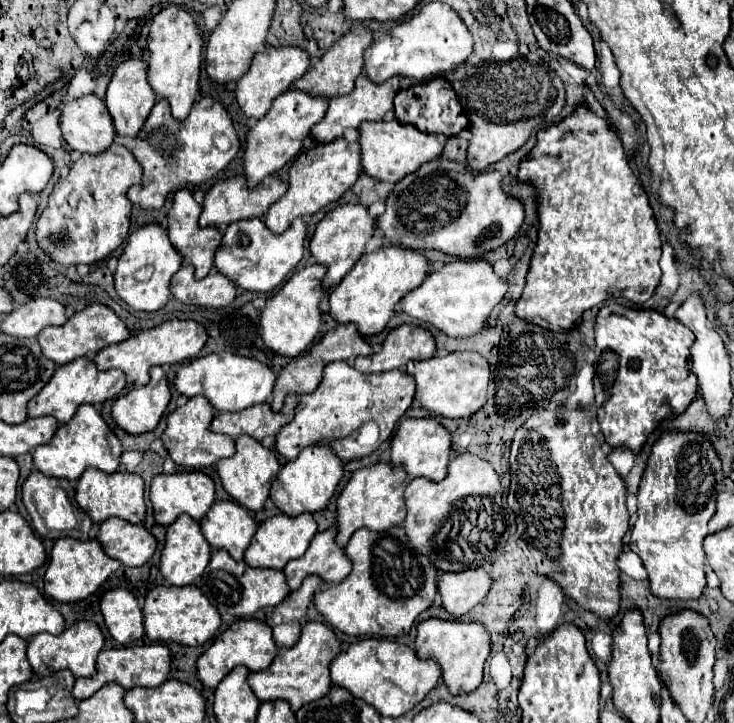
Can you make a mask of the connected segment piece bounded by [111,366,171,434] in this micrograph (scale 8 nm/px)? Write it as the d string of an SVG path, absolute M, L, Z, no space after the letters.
M153 366L149 374L151 380L147 386L137 386L119 396L111 408L115 424L127 434L151 432L171 400L167 376L161 366Z

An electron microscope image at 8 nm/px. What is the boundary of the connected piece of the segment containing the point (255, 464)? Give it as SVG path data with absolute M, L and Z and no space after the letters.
M245 434L239 436L235 440L235 446L237 446L237 452L231 458L223 458L217 462L217 474L221 478L221 484L225 492L247 510L261 510L265 500L269 498L271 482L277 478L281 464L273 450L263 448L261 442L251 436L245 436Z

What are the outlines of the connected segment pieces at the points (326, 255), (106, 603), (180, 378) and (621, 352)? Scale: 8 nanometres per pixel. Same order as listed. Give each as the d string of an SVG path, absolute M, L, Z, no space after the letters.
M359 204L337 206L317 224L315 234L309 240L309 252L317 264L327 268L327 274L323 276L323 282L321 282L325 290L331 290L333 286L337 286L343 280L343 276L353 268L353 264L361 258L365 244L373 236L373 232L375 232L373 218L367 214L367 208Z
M125 588L109 590L101 598L101 614L111 638L123 646L135 644L143 636L143 614L135 596Z
M217 352L195 358L177 370L177 376L173 380L173 386L179 394L187 398L201 394L211 402L211 406L217 412L241 412L249 406L263 404L271 398L273 384L275 384L275 374L271 372L269 366L253 358L237 356L231 352Z
M605 304L595 322L595 406L601 430L611 446L639 450L663 418L681 414L697 396L697 376L689 368L693 332L659 310L633 310Z

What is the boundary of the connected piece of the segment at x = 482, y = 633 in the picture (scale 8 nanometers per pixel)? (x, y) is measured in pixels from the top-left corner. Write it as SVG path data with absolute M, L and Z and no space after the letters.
M429 618L417 624L417 638L415 638L417 658L437 662L447 690L455 696L469 694L481 684L483 664L485 658L489 656L489 650L491 640L481 624L465 624L457 620L439 620L439 618Z

